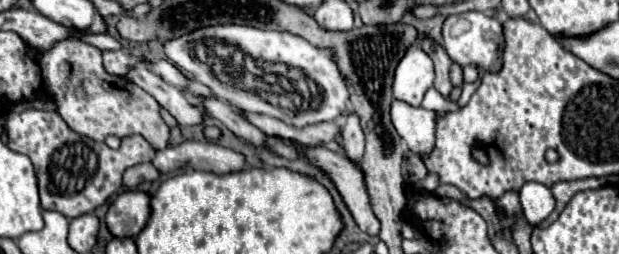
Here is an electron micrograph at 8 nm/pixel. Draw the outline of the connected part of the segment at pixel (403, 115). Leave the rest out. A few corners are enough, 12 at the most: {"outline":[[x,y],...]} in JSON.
{"outline":[[390,102],[396,132],[416,154],[434,146],[434,112]]}

